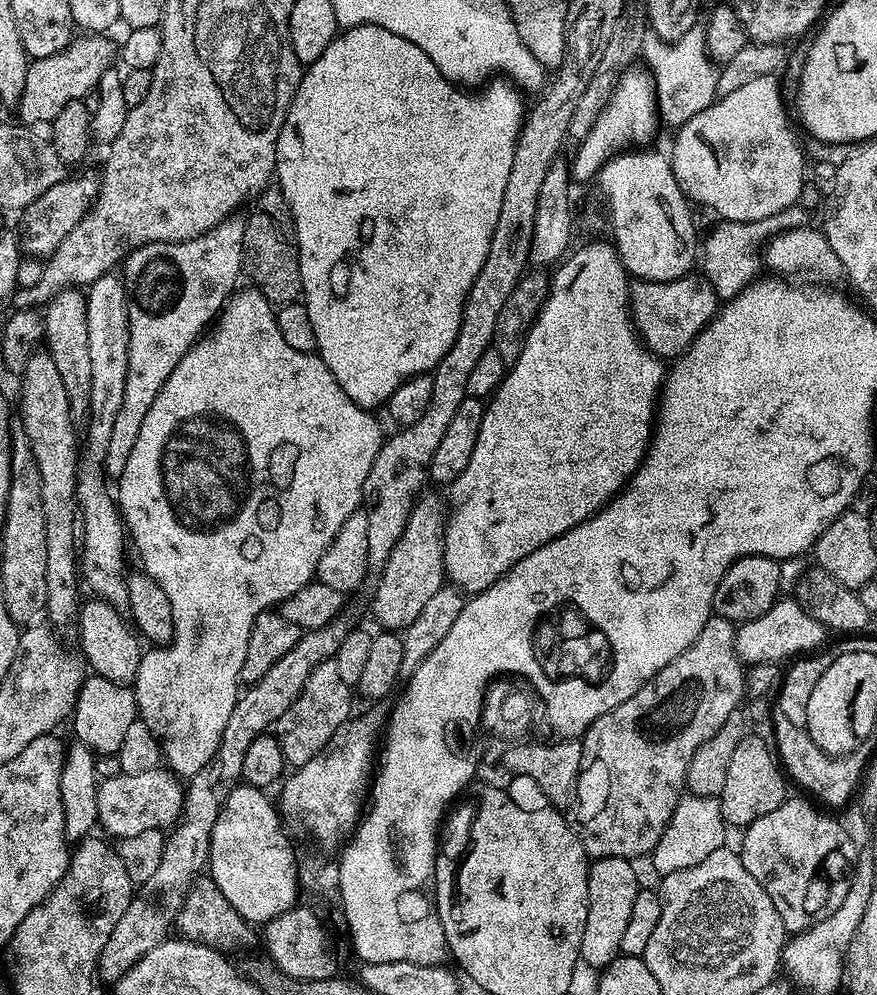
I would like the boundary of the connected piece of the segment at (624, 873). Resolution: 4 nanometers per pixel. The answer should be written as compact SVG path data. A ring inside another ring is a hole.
M601 856L591 861L588 870L588 909L586 926L582 930L580 959L586 965L603 970L611 960L621 955L622 938L626 934L626 925L630 919L630 909L634 898L640 892L641 881L636 881L637 865L630 860Z

